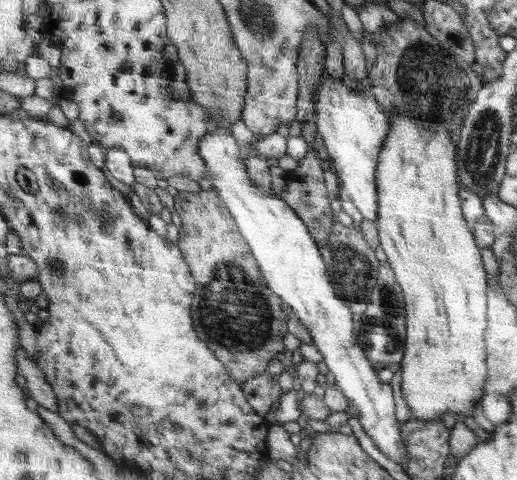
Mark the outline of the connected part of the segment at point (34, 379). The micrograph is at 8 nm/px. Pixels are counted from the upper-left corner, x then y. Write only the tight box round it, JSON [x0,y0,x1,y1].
[18,348,60,412]

